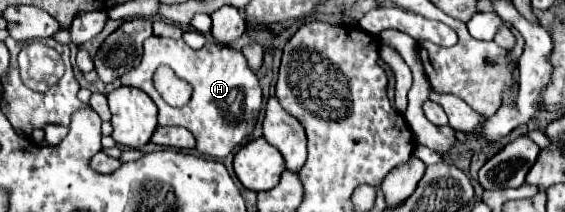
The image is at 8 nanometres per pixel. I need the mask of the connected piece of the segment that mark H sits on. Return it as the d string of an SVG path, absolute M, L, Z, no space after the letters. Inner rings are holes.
M152 36L144 42L142 62L134 70L126 72L120 80L126 86L136 86L144 90L156 102L160 126L188 128L196 138L198 152L212 158L228 156L236 146L244 144L246 138L250 138L262 106L262 88L258 84L256 74L248 68L244 54L240 50L216 42L208 42L204 48L192 50L184 40ZM160 64L170 66L176 72L176 76L192 84L194 94L188 106L172 108L156 92L152 76Z

